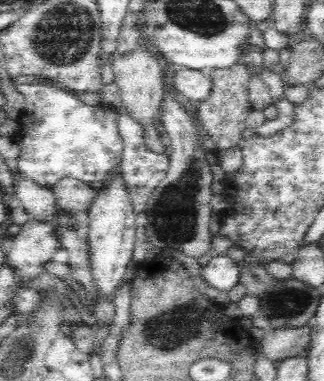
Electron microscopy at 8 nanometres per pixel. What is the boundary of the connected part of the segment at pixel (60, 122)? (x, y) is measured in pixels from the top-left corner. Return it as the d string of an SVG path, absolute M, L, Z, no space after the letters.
M44 80L17 81L17 89L25 98L25 109L21 116L22 125L16 131L20 143L19 172L33 180L40 187L50 187L65 176L76 178L85 183L103 181L114 171L120 170L124 143L122 142L117 120L120 109L107 105L91 106L83 103L68 91L48 85Z

